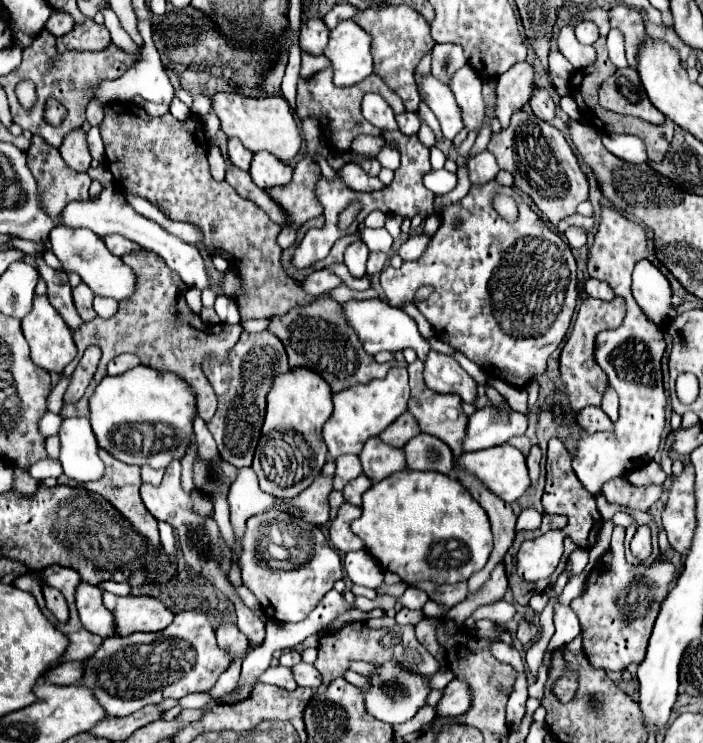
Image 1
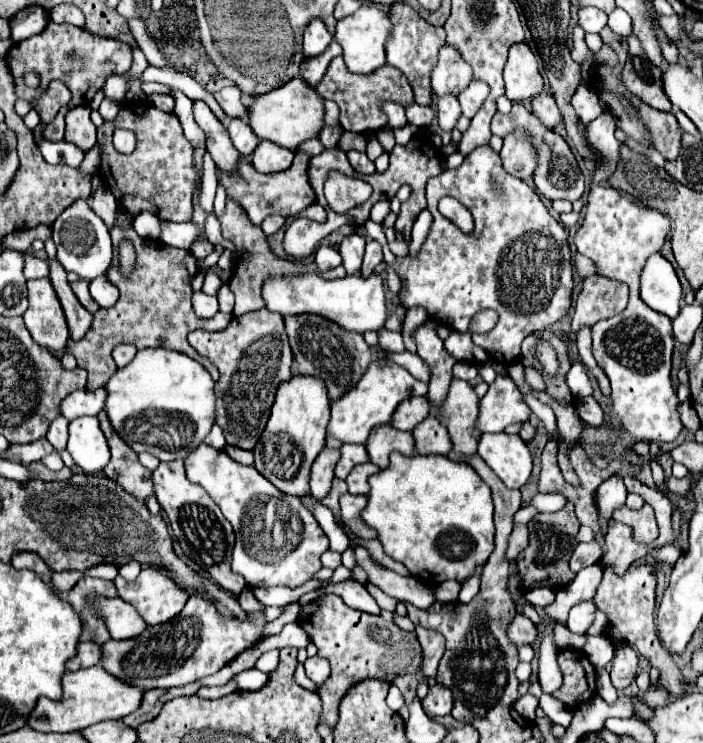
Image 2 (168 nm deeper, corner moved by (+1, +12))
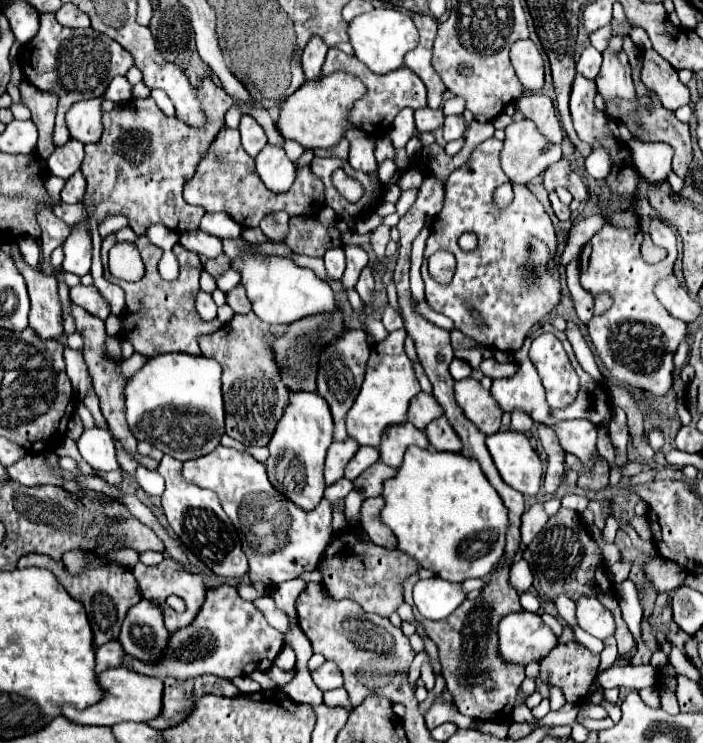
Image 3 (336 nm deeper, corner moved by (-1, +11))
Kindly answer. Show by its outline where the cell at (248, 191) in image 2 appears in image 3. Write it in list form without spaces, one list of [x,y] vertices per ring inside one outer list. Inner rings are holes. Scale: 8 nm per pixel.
[[[223,127],[215,139],[211,141],[207,153],[201,157],[195,175],[185,183],[183,197],[189,205],[201,205],[205,211],[225,211],[229,213],[241,227],[259,227],[259,221],[275,211],[287,211],[291,217],[309,217],[317,215],[325,205],[325,185],[317,175],[311,173],[309,167],[299,169],[293,187],[287,193],[269,191],[257,171],[255,159],[249,157],[241,145],[241,137],[237,129]]]

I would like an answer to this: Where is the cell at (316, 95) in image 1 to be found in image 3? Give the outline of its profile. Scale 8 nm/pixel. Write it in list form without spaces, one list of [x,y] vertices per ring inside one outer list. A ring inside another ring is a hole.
[[[331,47],[329,53],[327,53],[327,59],[325,59],[325,65],[323,65],[323,75],[331,75],[335,71],[353,73],[367,85],[367,95],[355,103],[355,107],[351,109],[351,115],[349,115],[349,121],[357,129],[361,129],[361,131],[365,131],[369,135],[377,135],[377,133],[379,133],[379,137],[387,135],[389,125],[393,123],[393,119],[397,117],[397,113],[401,109],[409,107],[409,109],[415,111],[415,109],[421,109],[421,107],[427,105],[427,95],[425,95],[423,81],[407,67],[399,67],[399,69],[395,69],[391,73],[377,75],[365,63],[357,61],[355,55],[347,55],[347,53],[339,51],[337,47]]]

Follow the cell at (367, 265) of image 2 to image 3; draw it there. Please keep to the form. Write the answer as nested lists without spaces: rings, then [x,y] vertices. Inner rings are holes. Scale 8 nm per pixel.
[[[367,265],[361,271],[361,277],[359,277],[357,285],[355,285],[355,291],[359,293],[359,297],[361,297],[361,301],[365,305],[373,305],[373,301],[375,301],[375,281],[373,281],[373,269],[371,269],[371,265]]]

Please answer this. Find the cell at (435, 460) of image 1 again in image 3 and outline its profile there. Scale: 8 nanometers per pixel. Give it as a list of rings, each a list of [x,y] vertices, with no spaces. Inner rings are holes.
[[[439,417],[431,421],[431,425],[425,429],[429,443],[437,451],[461,451],[461,439],[457,437],[455,429],[449,425],[445,417]]]

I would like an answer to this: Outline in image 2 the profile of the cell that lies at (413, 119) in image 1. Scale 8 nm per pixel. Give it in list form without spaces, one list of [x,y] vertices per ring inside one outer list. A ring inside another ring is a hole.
[[[415,102],[405,108],[405,114],[407,114],[409,124],[419,126],[419,128],[429,126],[431,120],[433,120],[433,110],[431,110],[431,106],[421,106],[421,104],[415,104]]]

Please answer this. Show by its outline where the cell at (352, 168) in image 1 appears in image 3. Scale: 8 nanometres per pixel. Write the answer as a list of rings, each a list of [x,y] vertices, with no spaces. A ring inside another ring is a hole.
[[[349,129],[345,133],[345,137],[351,143],[351,151],[349,151],[349,165],[357,171],[363,173],[371,173],[377,169],[377,161],[375,161],[375,139],[359,129]]]

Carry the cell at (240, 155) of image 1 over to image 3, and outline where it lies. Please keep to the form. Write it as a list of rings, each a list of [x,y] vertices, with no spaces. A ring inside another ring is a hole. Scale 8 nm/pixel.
[[[243,115],[239,131],[241,131],[241,139],[243,139],[245,151],[251,157],[257,157],[257,153],[267,145],[267,135],[261,129],[261,125],[251,115]]]

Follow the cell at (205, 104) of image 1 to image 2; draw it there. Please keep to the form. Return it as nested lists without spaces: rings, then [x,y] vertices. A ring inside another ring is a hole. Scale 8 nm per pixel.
[[[237,86],[223,88],[223,90],[215,92],[213,98],[219,102],[219,106],[223,108],[223,112],[229,118],[245,118],[247,116],[247,108],[245,108],[245,104],[241,100],[241,90]]]

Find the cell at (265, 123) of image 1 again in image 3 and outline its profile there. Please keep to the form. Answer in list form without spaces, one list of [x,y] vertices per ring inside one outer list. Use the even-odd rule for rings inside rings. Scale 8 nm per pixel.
[[[333,73],[319,81],[307,81],[281,105],[277,127],[285,139],[297,141],[303,149],[331,149],[331,145],[337,145],[345,137],[345,131],[353,127],[349,123],[349,111],[363,95],[365,85],[351,73]]]

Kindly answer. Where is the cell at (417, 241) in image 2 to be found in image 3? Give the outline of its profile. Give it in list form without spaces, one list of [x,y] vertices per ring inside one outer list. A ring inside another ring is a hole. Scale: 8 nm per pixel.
[[[405,329],[393,331],[371,349],[371,357],[367,361],[367,371],[365,371],[365,381],[361,385],[361,391],[351,411],[347,413],[347,433],[359,445],[379,447],[381,435],[387,427],[407,421],[409,401],[421,391],[419,381],[413,371],[413,363],[405,355],[405,349],[403,349],[403,339],[406,337]]]

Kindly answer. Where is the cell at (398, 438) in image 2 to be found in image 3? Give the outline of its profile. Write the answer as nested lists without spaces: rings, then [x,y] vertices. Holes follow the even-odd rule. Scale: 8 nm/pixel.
[[[401,423],[401,425],[389,427],[383,433],[383,441],[381,441],[381,447],[379,447],[381,461],[387,463],[389,467],[399,469],[401,461],[403,461],[403,455],[405,455],[405,449],[409,445],[429,447],[427,435],[421,429],[417,429],[415,425],[411,425],[411,423]]]

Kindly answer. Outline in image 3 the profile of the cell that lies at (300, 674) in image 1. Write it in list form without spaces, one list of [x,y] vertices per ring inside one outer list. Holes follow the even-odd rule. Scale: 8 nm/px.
[[[325,661],[319,669],[315,669],[311,673],[315,685],[321,689],[321,691],[331,691],[331,689],[337,689],[343,685],[343,677],[341,677],[341,671],[337,669],[337,665],[333,661]]]

